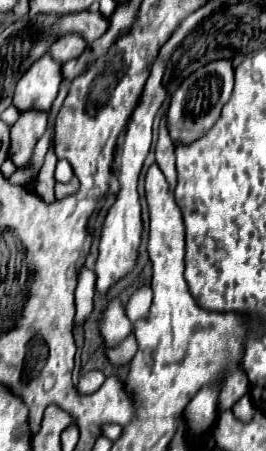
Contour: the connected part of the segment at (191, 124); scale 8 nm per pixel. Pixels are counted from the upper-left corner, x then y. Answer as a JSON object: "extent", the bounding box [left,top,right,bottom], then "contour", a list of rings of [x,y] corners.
{"extent":[168,60,234,144],"contour":[[[216,60],[206,64],[204,68],[192,72],[178,90],[170,96],[168,106],[168,132],[174,144],[192,144],[194,140],[202,138],[214,122],[220,118],[222,106],[230,100],[234,88],[234,68],[230,60]]]}

